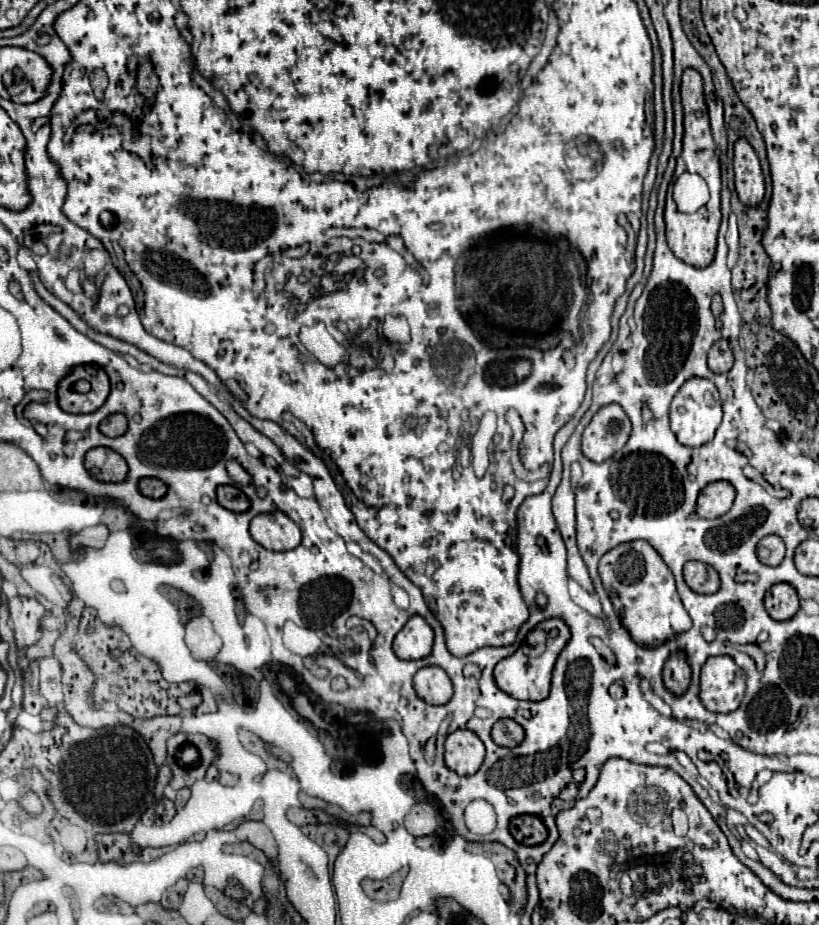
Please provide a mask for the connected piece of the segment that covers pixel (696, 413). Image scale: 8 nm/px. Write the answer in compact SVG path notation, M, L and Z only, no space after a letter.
M706 378L686 380L670 406L670 424L678 442L690 448L698 448L714 438L714 432L720 426L720 422L722 422L722 406L716 386Z

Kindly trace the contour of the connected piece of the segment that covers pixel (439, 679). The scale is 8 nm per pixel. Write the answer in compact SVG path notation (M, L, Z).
M424 666L414 674L414 690L428 704L446 704L452 698L452 682L440 666Z

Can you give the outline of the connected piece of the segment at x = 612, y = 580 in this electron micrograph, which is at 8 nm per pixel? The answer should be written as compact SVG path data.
M634 540L606 552L600 558L600 576L604 588L608 592L616 592L616 598L622 602L620 620L636 644L656 648L692 626L688 612L680 604L680 596L676 592L670 568L648 542Z

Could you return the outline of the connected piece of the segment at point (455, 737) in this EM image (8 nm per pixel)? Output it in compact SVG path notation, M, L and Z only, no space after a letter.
M458 728L446 738L446 766L458 774L474 774L484 760L482 740L468 728Z

